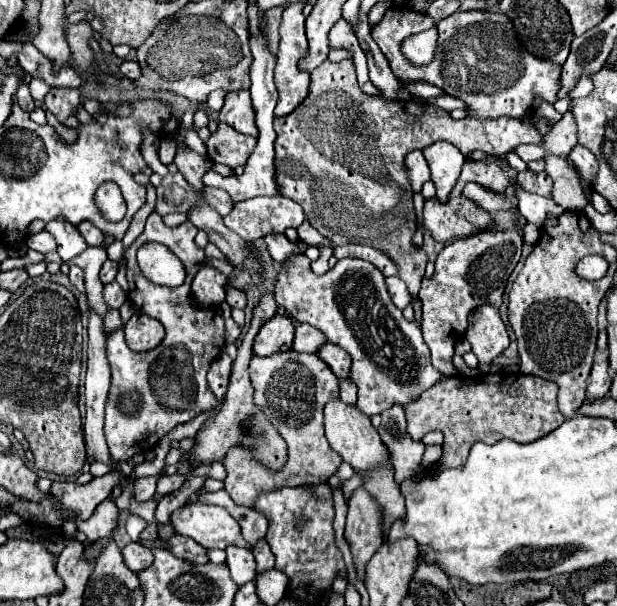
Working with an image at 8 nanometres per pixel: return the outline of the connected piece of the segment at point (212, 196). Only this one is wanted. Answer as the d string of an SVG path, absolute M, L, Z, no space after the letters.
M206 189L206 191L204 191L204 199L206 199L222 217L228 215L228 213L232 211L232 207L234 207L230 195L228 195L226 191L220 191L220 189Z

